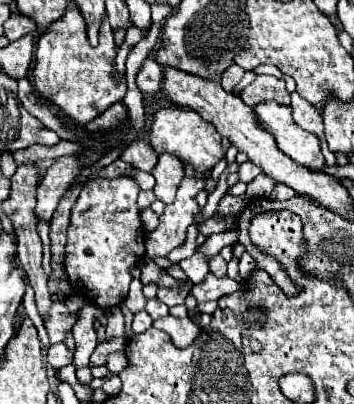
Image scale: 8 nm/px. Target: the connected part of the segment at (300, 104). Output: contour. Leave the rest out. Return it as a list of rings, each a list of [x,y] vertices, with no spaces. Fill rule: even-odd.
[[[296,91],[290,95],[290,107],[295,122],[307,131],[314,133],[319,138],[321,150],[327,165],[337,165],[334,153],[328,149],[329,147],[324,135],[322,116],[319,111],[311,103],[300,97]]]

